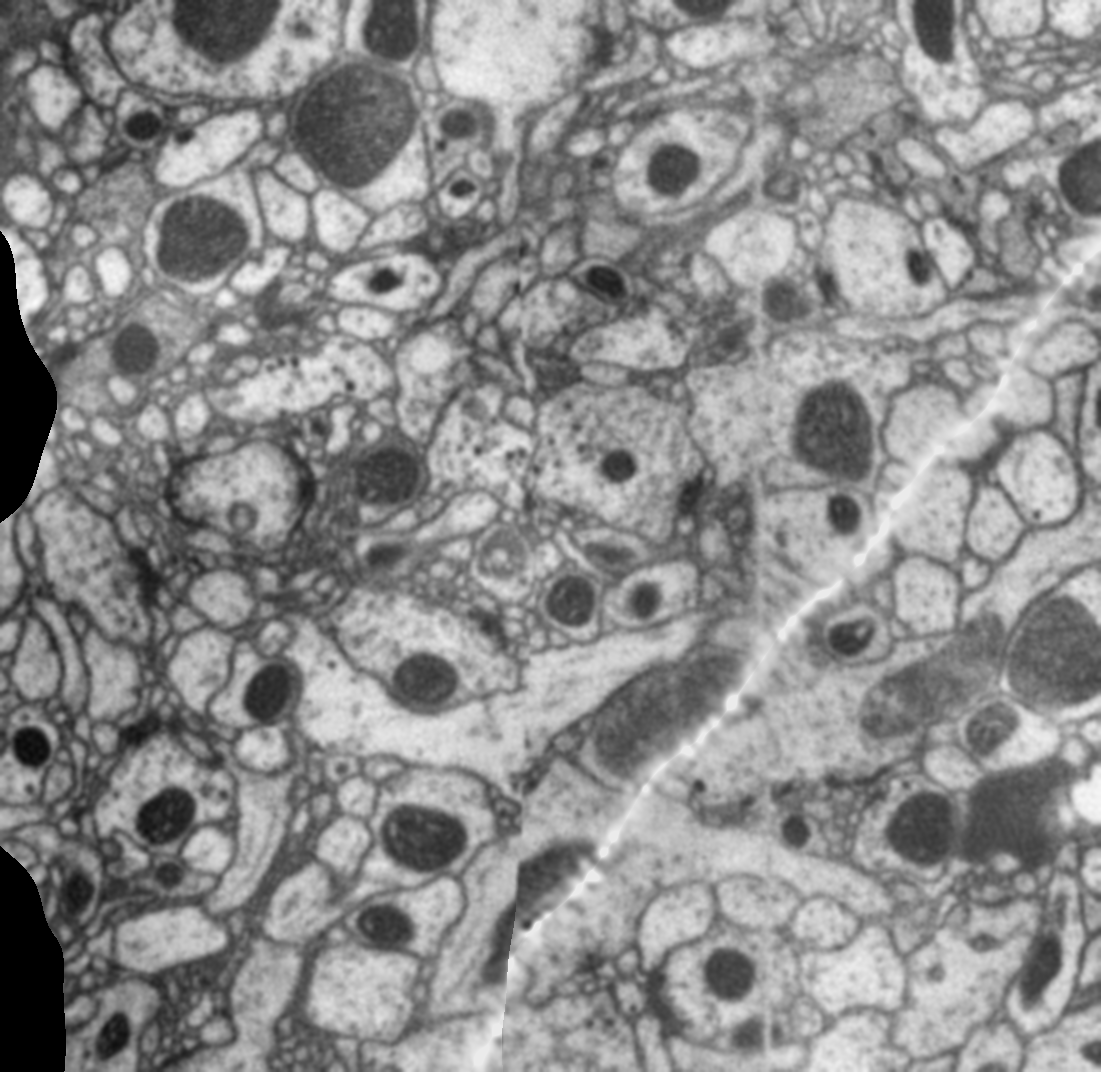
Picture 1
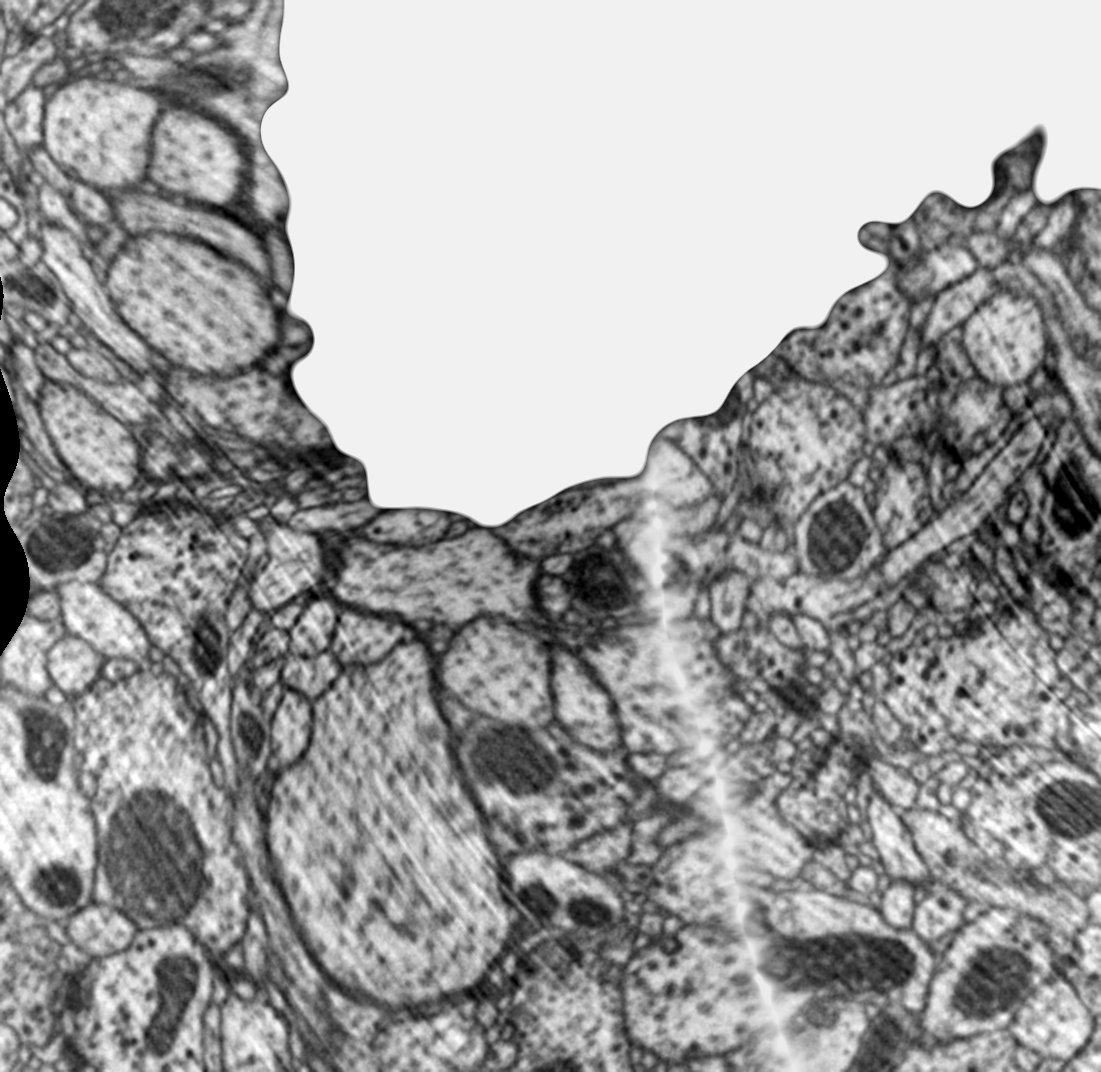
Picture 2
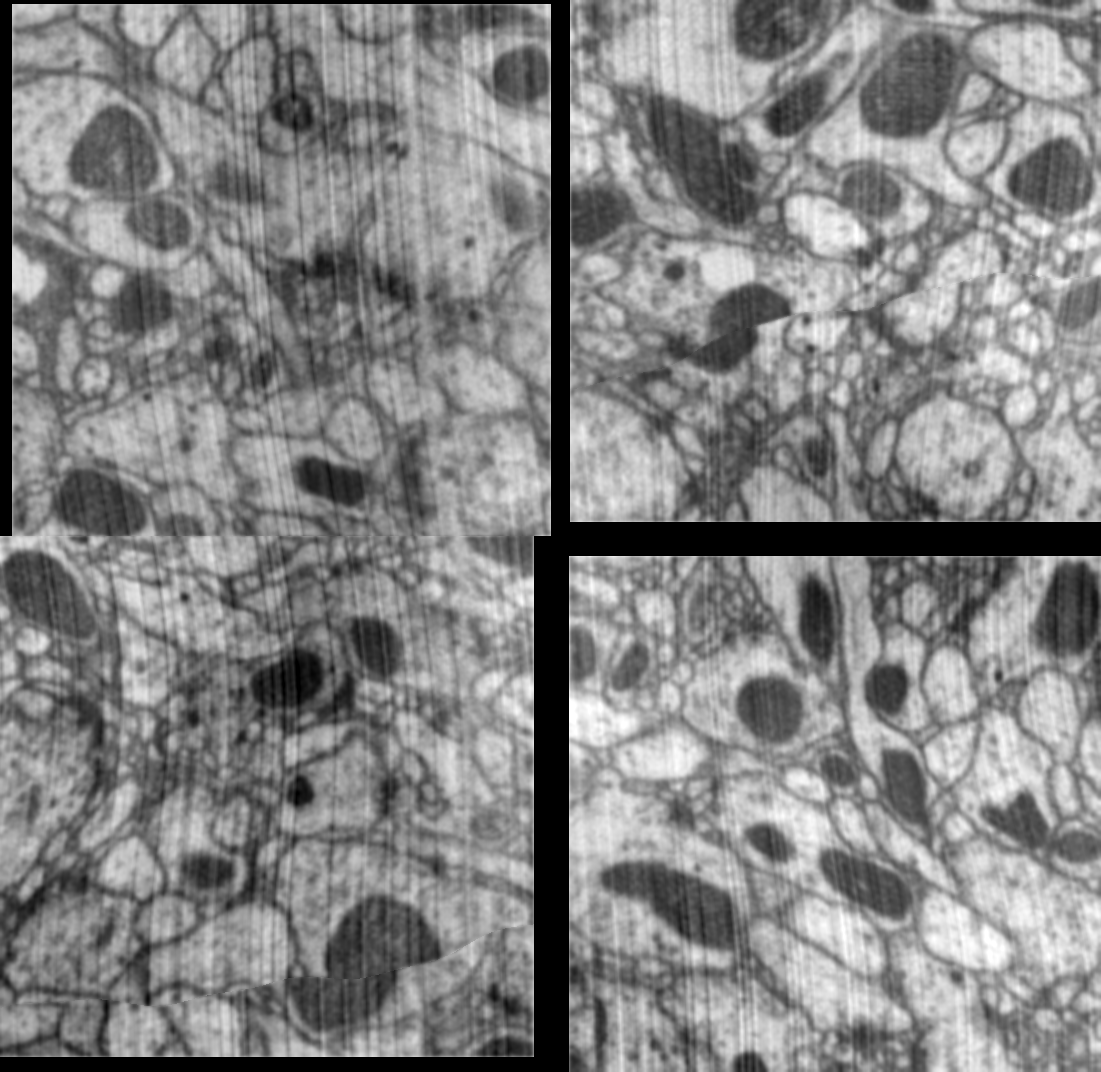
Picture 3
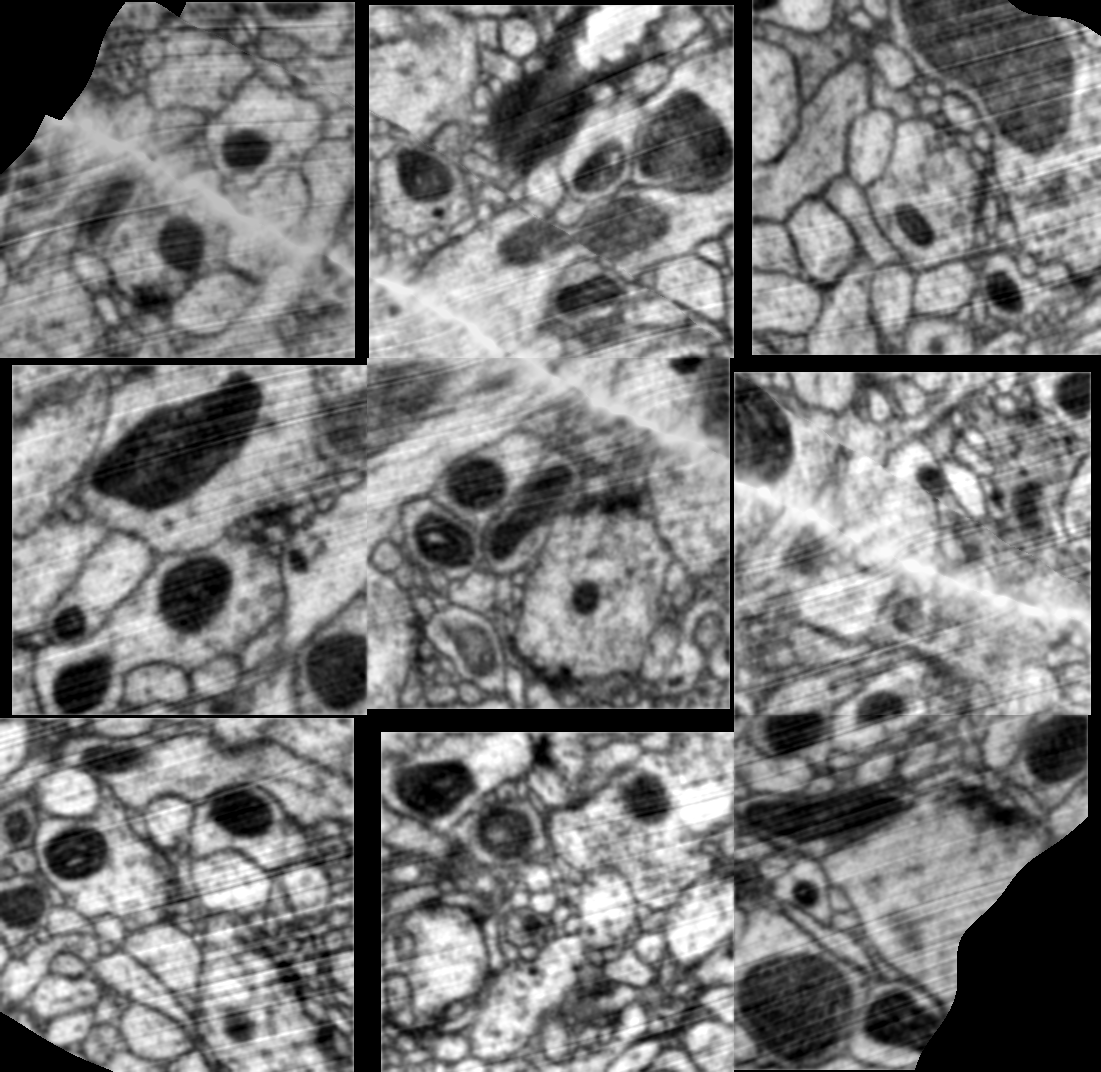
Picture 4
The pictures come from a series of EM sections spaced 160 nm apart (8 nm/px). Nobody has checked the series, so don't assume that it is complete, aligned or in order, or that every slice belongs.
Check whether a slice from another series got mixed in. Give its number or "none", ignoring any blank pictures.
2

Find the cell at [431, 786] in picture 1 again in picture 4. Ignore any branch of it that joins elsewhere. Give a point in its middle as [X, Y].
[188, 609]

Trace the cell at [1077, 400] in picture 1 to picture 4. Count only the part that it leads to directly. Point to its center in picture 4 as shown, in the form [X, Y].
[849, 199]

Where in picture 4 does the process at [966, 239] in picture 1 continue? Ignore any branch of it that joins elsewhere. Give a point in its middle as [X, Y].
[965, 485]

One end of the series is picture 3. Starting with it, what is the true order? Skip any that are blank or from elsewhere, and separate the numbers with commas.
3, 4, 1

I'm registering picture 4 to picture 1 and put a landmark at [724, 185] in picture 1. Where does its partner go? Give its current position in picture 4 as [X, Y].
[890, 669]

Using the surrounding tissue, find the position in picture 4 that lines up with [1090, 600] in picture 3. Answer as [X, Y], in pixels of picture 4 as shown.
[229, 1037]

